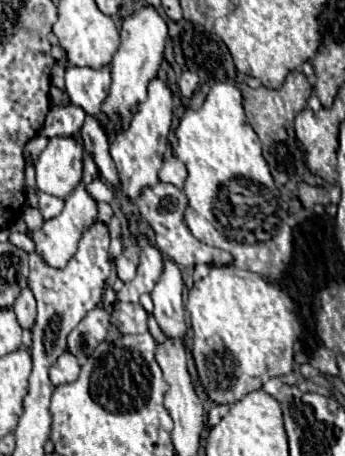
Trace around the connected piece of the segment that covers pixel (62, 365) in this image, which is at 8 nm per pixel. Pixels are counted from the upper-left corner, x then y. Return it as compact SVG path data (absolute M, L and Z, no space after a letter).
M65 352L49 370L49 378L53 382L53 386L61 386L61 384L71 384L73 380L77 380L79 376L79 364L77 358L69 352Z

